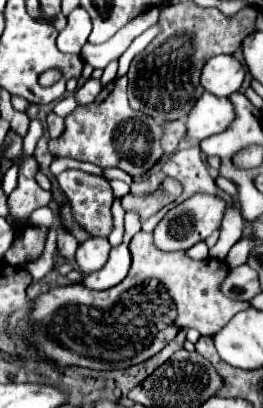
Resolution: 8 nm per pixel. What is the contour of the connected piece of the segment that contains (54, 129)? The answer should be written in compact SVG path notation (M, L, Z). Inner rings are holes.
M49 112L49 114L47 114L47 132L49 132L49 136L51 136L51 138L59 138L63 130L65 130L63 118L57 116L57 114L53 114L53 112Z

